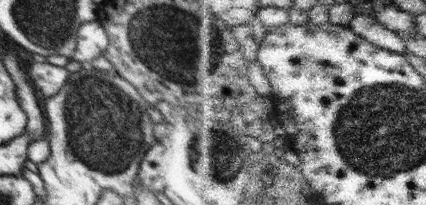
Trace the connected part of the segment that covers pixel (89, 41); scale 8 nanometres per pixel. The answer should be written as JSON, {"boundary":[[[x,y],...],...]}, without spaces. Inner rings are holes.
{"boundary":[[[94,20],[79,27],[76,43],[76,51],[71,59],[82,64],[94,62],[102,57],[106,53],[109,41],[105,29]]]}

